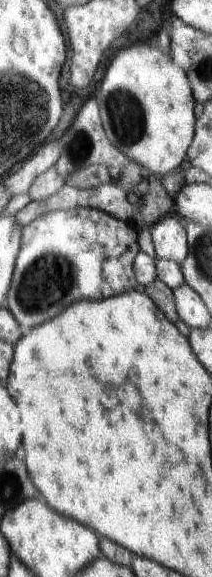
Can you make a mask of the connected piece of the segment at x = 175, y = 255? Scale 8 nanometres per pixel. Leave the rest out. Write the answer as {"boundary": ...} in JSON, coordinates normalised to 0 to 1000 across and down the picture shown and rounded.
{"boundary":[[[821,367],[712,390],[712,412],[745,447],[825,452],[849,463],[887,442],[873,386]]]}

